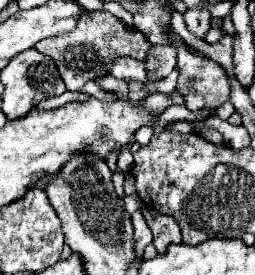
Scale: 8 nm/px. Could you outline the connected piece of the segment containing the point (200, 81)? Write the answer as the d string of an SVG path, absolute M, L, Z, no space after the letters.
M166 31L166 35L172 39L172 45L176 47L178 51L178 85L176 85L176 91L180 91L186 99L186 107L190 111L198 111L202 107L206 109L216 109L218 105L222 105L228 97L230 97L230 81L224 73L224 69L220 69L220 65L216 65L216 61L208 59L208 57L200 57L194 53L194 49L190 45L184 43L184 39L180 39L180 35L176 35L174 31Z

